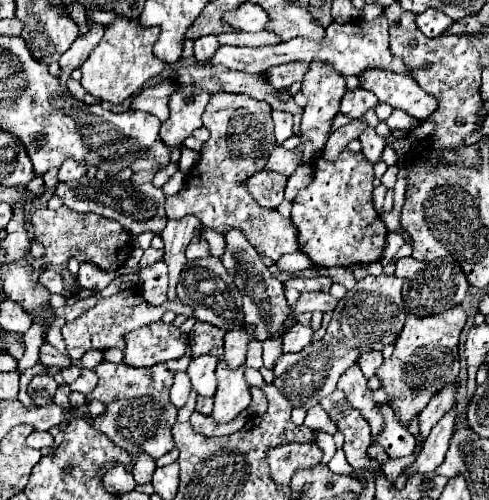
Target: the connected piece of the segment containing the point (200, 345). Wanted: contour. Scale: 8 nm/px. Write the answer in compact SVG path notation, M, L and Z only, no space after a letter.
M196 322L194 330L190 332L190 346L192 346L192 356L222 356L222 344L224 344L224 330L206 324L206 322Z

